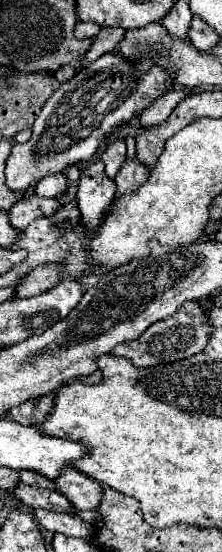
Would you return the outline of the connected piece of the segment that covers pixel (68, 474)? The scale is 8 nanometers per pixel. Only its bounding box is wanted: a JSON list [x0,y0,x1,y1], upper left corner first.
[53,468,101,510]

